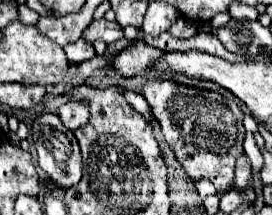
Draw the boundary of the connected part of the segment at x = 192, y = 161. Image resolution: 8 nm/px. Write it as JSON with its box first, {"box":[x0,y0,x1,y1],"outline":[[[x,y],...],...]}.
{"box":[143,79,243,193],"outline":[[[145,79],[143,97],[147,99],[153,117],[159,121],[165,141],[175,153],[181,169],[193,183],[209,179],[217,191],[225,193],[235,183],[235,163],[243,155],[243,109],[233,93],[219,95],[217,91],[201,91],[179,85],[173,79]]]}

